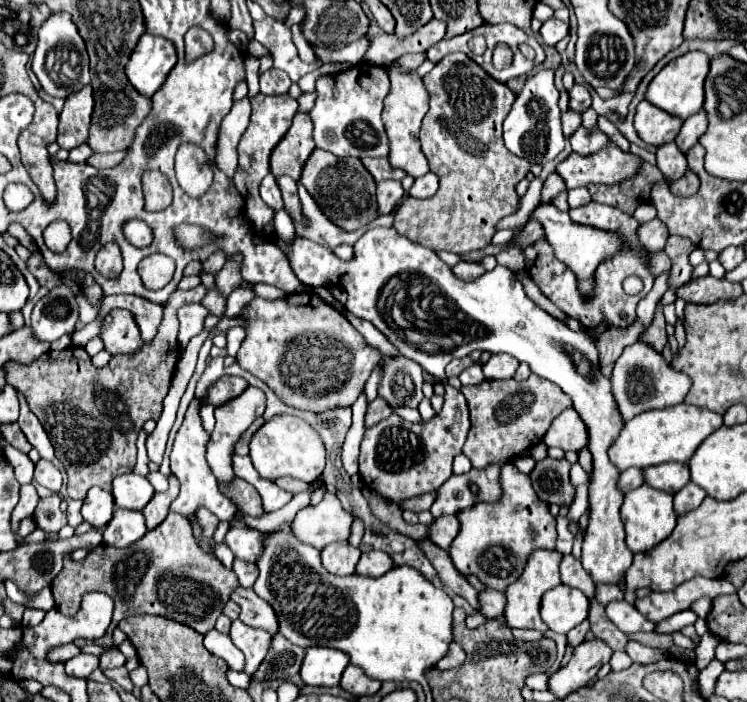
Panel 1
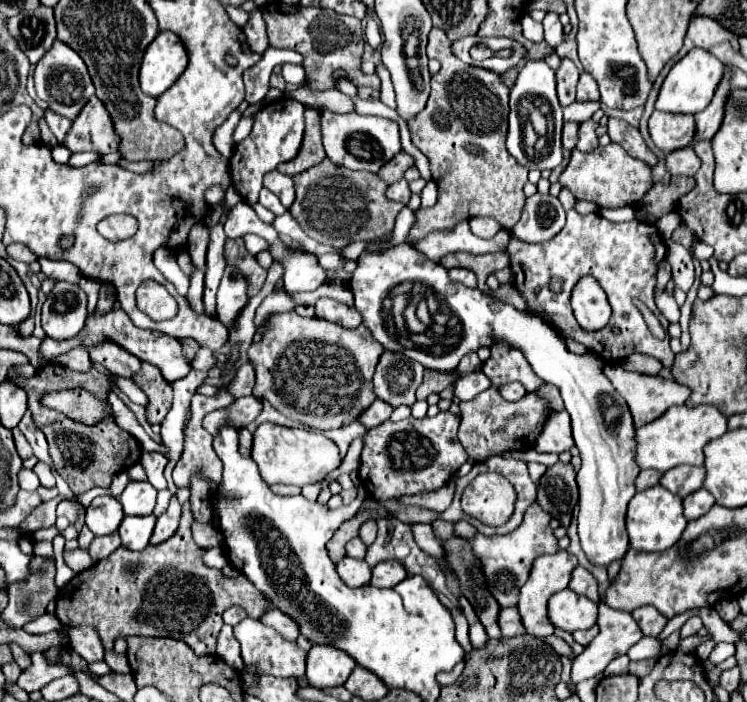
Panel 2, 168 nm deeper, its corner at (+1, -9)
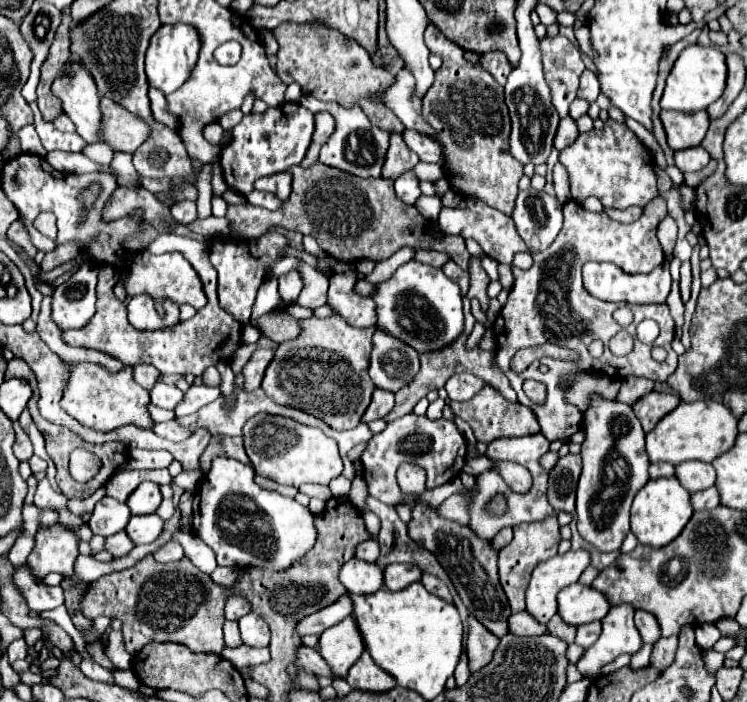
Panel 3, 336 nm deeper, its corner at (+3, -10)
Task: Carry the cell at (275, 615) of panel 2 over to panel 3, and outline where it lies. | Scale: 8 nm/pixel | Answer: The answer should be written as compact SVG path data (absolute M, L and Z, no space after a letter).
M343 594L335 604L311 614L309 618L301 620L301 626L297 626L297 632L305 634L321 634L323 630L335 626L337 622L341 622L343 618L347 618L353 610L353 602L349 598L349 594Z

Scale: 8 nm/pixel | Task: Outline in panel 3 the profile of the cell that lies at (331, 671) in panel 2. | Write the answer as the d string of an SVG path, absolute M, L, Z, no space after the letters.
M347 616L333 628L327 628L319 638L317 650L329 662L333 674L345 678L349 668L359 660L365 650L357 620L353 616Z

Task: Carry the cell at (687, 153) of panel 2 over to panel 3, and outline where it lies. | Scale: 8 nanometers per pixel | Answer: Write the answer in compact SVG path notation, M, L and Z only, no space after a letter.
M703 146L675 152L675 164L681 172L697 172L697 170L705 168L709 164L709 160L711 160L711 156L709 156L709 152L705 152Z

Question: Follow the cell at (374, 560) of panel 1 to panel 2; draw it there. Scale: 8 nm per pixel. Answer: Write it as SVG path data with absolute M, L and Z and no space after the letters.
M383 561L377 563L373 567L373 577L371 577L371 585L375 587L393 587L399 581L403 581L407 577L403 565L399 565L399 561Z

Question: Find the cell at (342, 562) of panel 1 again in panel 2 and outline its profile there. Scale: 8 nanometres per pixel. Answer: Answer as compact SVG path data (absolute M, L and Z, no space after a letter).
M343 557L341 561L337 561L335 569L337 569L339 577L345 581L345 585L349 585L349 587L367 585L371 579L371 567L361 559Z

